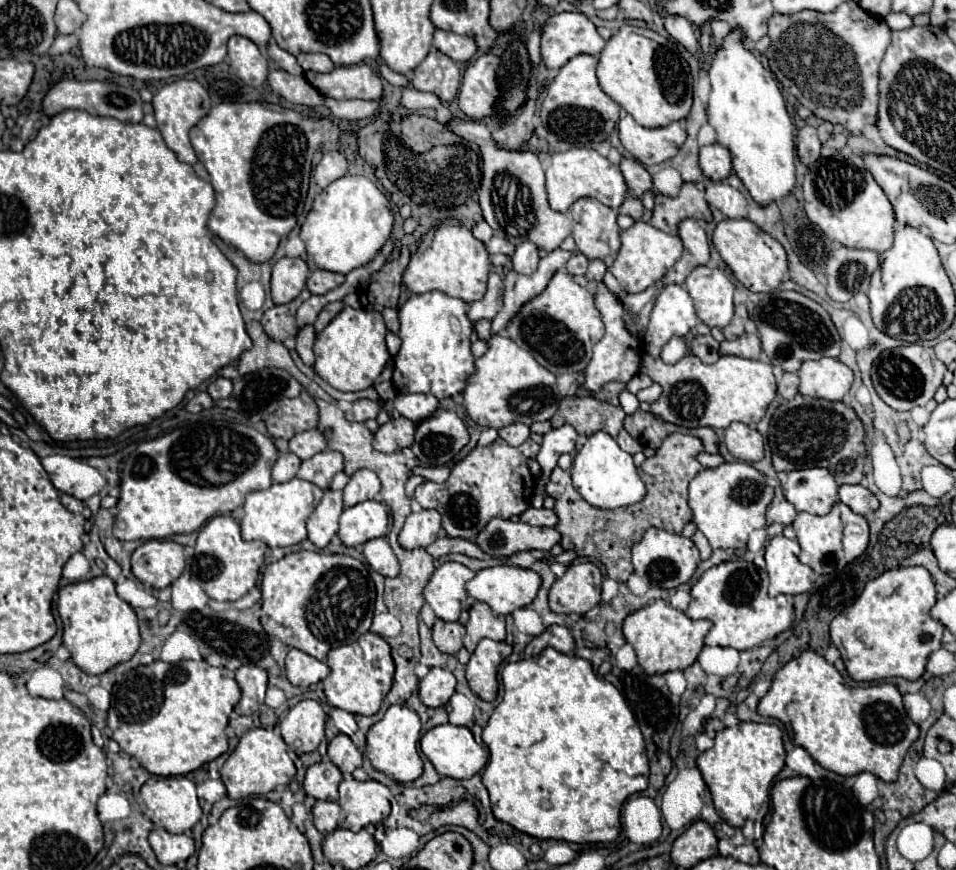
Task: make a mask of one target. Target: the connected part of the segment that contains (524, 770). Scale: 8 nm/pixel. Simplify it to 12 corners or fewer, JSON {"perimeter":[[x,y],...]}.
{"perimeter":[[593,664],[501,672],[483,728],[497,820],[613,842],[649,782],[643,734]]}

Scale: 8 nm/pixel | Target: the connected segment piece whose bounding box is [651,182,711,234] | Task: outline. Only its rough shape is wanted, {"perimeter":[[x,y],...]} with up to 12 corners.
{"perimeter":[[683,184],[679,196],[655,196],[651,224],[677,234],[685,218],[711,220],[705,188]]}

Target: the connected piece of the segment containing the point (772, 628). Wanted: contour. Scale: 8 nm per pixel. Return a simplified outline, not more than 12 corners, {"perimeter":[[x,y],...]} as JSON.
{"perimeter":[[764,556],[709,568],[689,618],[707,646],[747,650],[785,632],[793,596],[769,598]]}

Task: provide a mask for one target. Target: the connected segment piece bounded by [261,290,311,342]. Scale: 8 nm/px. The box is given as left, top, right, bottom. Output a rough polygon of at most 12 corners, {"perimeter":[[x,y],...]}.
{"perimeter":[[303,290],[293,302],[273,306],[261,324],[271,340],[285,342],[297,334],[295,312],[309,296]]}

